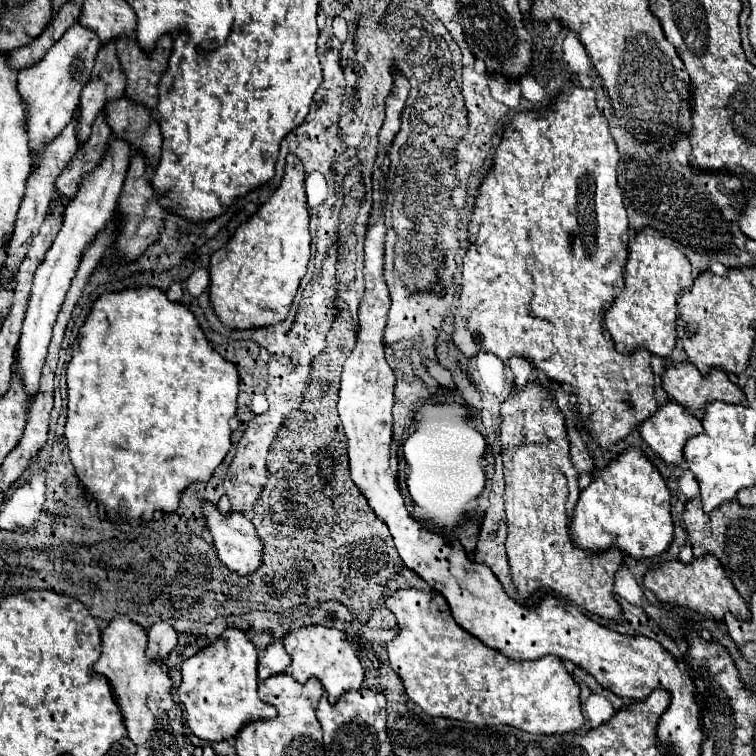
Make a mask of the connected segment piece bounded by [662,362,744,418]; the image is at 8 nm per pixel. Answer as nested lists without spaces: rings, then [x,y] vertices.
[[[670,362],[662,374],[662,388],[668,392],[668,396],[672,400],[682,404],[688,412],[692,412],[698,418],[702,418],[704,408],[714,400],[722,400],[722,402],[730,402],[730,404],[744,402],[742,390],[732,380],[728,380],[726,372],[710,370],[710,374],[702,376],[692,362]]]

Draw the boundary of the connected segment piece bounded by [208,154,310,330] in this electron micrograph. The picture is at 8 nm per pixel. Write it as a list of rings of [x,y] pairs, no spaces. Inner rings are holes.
[[[290,154],[286,158],[286,170],[284,170],[284,178],[282,178],[282,184],[280,188],[272,194],[272,198],[258,210],[256,216],[252,216],[248,222],[244,222],[236,234],[230,238],[230,242],[226,246],[222,246],[218,252],[212,254],[210,258],[210,304],[214,308],[214,314],[220,318],[220,322],[232,330],[248,330],[248,328],[264,328],[264,326],[272,326],[272,324],[278,324],[282,320],[286,320],[288,316],[288,310],[290,310],[290,304],[294,300],[294,294],[298,290],[298,284],[302,280],[302,276],[306,274],[306,266],[308,266],[308,260],[310,260],[310,232],[308,232],[308,204],[306,204],[306,192],[304,192],[304,168],[302,168],[302,162]]]

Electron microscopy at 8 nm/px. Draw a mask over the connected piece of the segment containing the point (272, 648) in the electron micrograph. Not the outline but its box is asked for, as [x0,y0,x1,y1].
[258,640,290,680]

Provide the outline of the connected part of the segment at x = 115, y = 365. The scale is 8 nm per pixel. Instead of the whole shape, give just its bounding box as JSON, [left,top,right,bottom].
[64,288,238,522]

